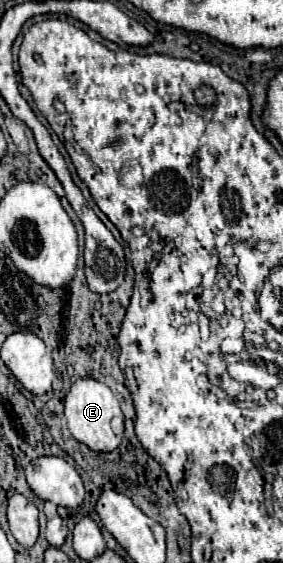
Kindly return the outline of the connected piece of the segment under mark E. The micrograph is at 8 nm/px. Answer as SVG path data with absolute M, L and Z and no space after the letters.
M90 377L78 379L68 391L64 405L66 405L66 419L72 437L84 443L86 447L90 447L92 451L104 451L104 453L114 451L124 439L124 415L120 411L118 399L104 383Z

